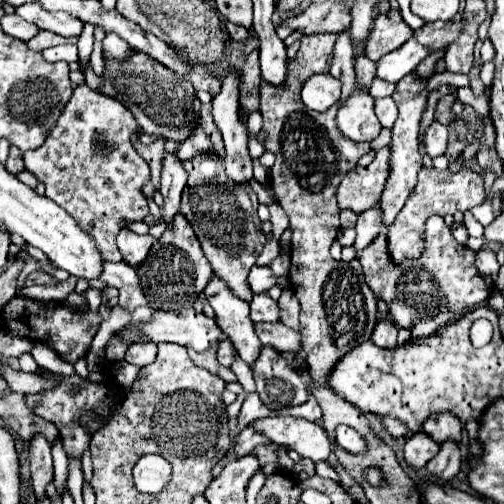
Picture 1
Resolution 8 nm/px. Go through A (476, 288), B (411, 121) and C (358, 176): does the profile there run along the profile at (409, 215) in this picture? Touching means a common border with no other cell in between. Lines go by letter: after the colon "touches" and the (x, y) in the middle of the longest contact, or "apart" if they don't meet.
A: touches (422, 241)
B: touches (406, 199)
C: apart

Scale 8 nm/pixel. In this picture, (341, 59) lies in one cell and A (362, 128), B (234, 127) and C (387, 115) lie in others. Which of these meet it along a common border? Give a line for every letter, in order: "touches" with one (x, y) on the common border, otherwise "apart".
A: touches (349, 95)
B: apart
C: apart

